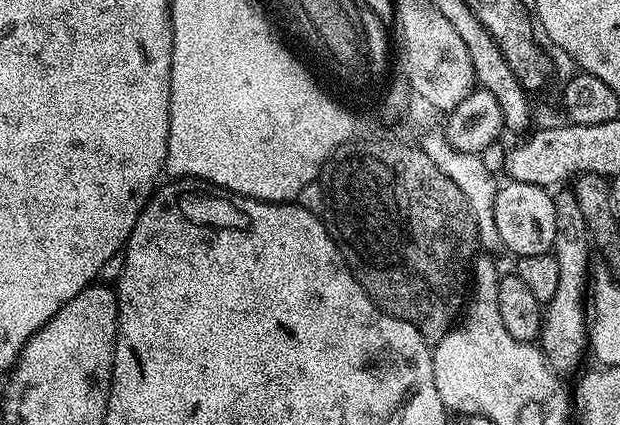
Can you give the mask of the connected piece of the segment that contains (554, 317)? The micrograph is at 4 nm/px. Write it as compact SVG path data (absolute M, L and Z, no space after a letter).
M572 190L557 191L556 202L556 242L554 255L558 262L558 290L554 290L554 298L546 306L544 327L538 337L545 361L557 373L572 372L580 364L584 352L586 356L586 293L590 288L590 263L588 264L588 248L590 252L590 233L582 218L582 210L578 210L578 202Z

